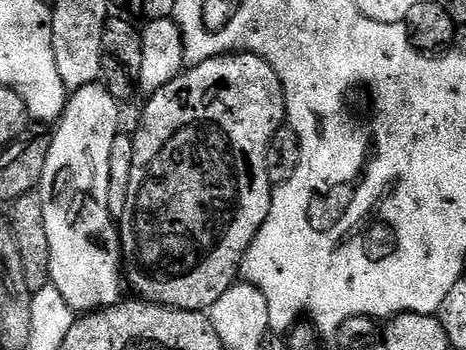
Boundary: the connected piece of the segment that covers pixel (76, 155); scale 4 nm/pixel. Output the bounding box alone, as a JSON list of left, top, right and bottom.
[40,84,124,312]

